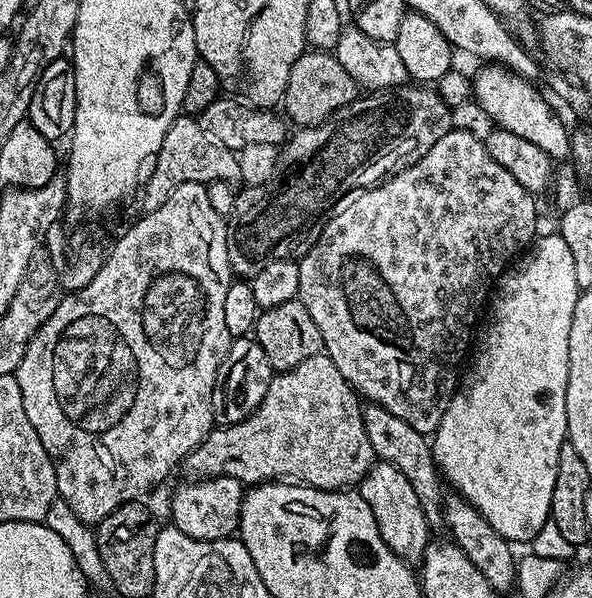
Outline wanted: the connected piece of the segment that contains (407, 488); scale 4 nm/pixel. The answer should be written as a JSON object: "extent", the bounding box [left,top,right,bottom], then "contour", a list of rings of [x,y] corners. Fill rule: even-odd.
{"extent":[357,460,429,562],"contour":[[[380,460],[372,464],[371,470],[358,482],[357,492],[369,503],[373,519],[377,519],[377,527],[387,546],[404,561],[418,562],[429,540],[429,526],[421,502],[405,475],[391,462]]]}

